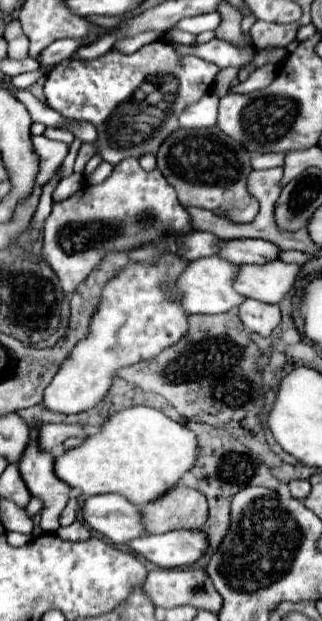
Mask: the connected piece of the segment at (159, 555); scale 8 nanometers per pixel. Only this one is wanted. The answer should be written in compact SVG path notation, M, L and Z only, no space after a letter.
M169 531L163 535L145 535L133 539L129 547L155 563L157 567L193 565L205 555L209 539L203 531Z

